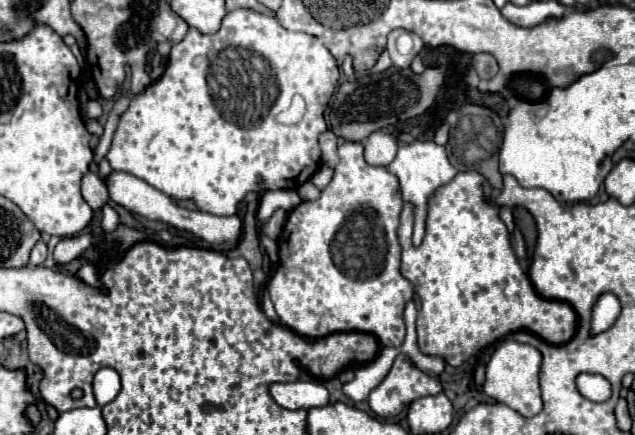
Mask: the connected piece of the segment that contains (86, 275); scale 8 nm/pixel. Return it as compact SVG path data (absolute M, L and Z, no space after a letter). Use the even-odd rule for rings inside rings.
M84 264L84 266L80 266L78 272L76 272L76 276L78 276L82 282L86 282L88 286L100 286L98 274L96 274L96 270L94 270L92 264Z

